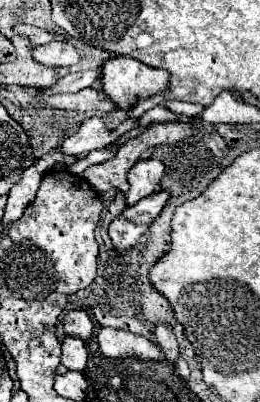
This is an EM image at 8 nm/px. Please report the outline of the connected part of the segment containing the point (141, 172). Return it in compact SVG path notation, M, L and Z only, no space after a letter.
M146 159L138 161L130 171L128 171L128 183L130 189L126 193L126 203L136 205L140 199L152 195L158 191L160 179L164 175L164 167L158 159Z

